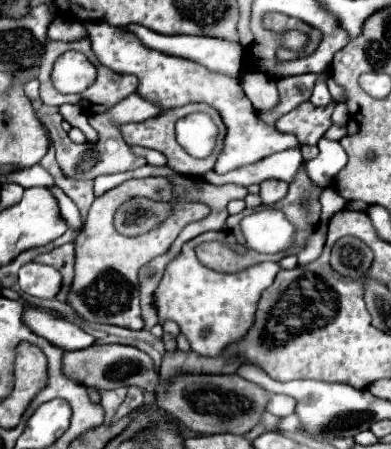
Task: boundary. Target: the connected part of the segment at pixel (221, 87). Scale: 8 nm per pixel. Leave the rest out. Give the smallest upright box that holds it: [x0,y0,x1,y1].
[84,21,298,173]

